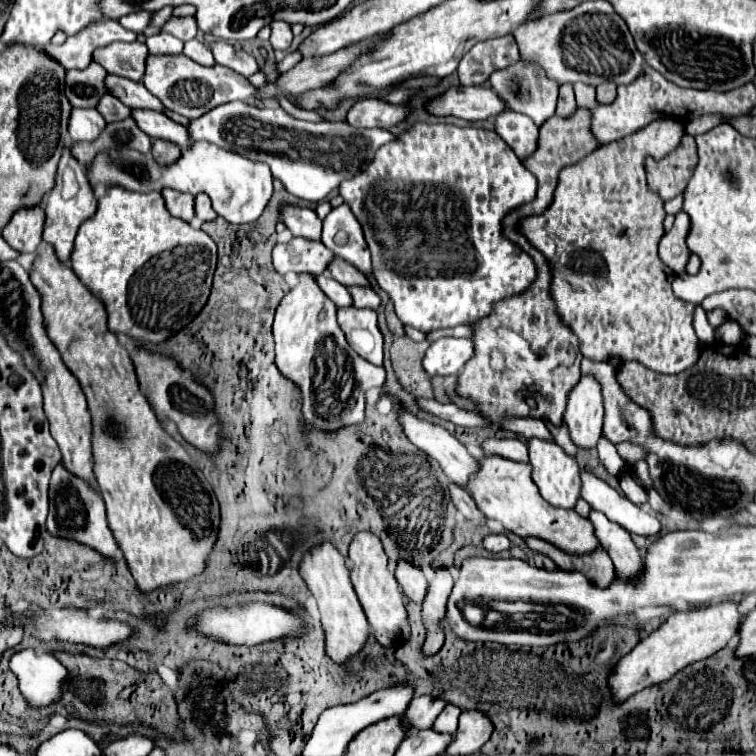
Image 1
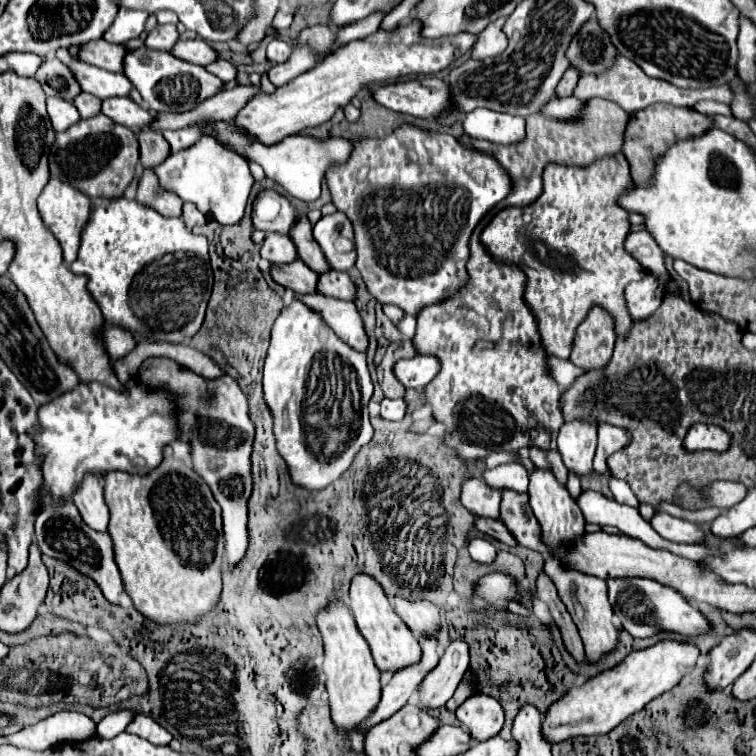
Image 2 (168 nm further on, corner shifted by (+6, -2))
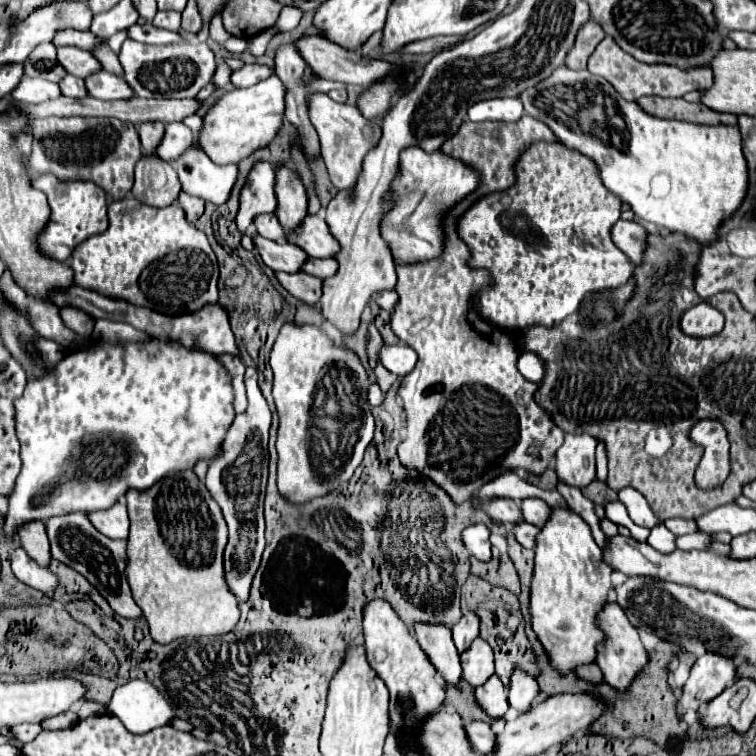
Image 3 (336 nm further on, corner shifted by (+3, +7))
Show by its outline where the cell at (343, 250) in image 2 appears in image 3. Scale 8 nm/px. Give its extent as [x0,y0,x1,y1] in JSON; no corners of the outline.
[288,215,340,257]

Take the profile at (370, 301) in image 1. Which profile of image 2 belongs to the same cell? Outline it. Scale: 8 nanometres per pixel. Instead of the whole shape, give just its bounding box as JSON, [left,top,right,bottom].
[317,270,355,300]

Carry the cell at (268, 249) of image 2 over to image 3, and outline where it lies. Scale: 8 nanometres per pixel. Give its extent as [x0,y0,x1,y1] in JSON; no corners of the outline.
[254,215,288,241]

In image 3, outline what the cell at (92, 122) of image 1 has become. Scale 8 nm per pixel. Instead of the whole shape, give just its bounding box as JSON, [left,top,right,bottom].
[12,77,62,103]

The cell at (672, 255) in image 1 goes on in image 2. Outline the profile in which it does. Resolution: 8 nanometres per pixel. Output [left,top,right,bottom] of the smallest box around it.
[625,230,667,278]

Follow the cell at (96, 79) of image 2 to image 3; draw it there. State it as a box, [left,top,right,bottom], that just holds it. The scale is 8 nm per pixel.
[58,47,102,79]

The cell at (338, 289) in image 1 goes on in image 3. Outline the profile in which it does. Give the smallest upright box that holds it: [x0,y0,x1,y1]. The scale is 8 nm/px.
[254,235,306,273]

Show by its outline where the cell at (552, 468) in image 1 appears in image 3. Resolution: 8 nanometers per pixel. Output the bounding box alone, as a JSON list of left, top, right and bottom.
[530,507,612,673]

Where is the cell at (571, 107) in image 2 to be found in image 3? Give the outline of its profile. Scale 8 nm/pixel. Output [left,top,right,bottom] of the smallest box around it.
[522,67,748,245]

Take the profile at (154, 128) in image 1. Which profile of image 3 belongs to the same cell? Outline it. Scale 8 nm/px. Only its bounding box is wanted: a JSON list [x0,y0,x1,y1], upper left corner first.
[86,71,134,101]

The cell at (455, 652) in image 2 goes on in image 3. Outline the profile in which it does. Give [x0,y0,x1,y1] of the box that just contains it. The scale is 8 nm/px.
[452,613,478,653]

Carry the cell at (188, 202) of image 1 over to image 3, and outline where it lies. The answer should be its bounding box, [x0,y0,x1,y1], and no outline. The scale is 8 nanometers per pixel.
[132,155,180,207]

